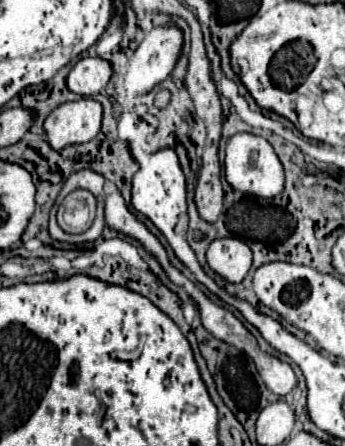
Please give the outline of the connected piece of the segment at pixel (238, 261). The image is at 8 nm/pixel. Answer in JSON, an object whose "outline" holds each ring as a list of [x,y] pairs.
{"outline":[[[238,237],[214,239],[206,251],[206,261],[226,281],[240,283],[252,267],[252,249]]]}

